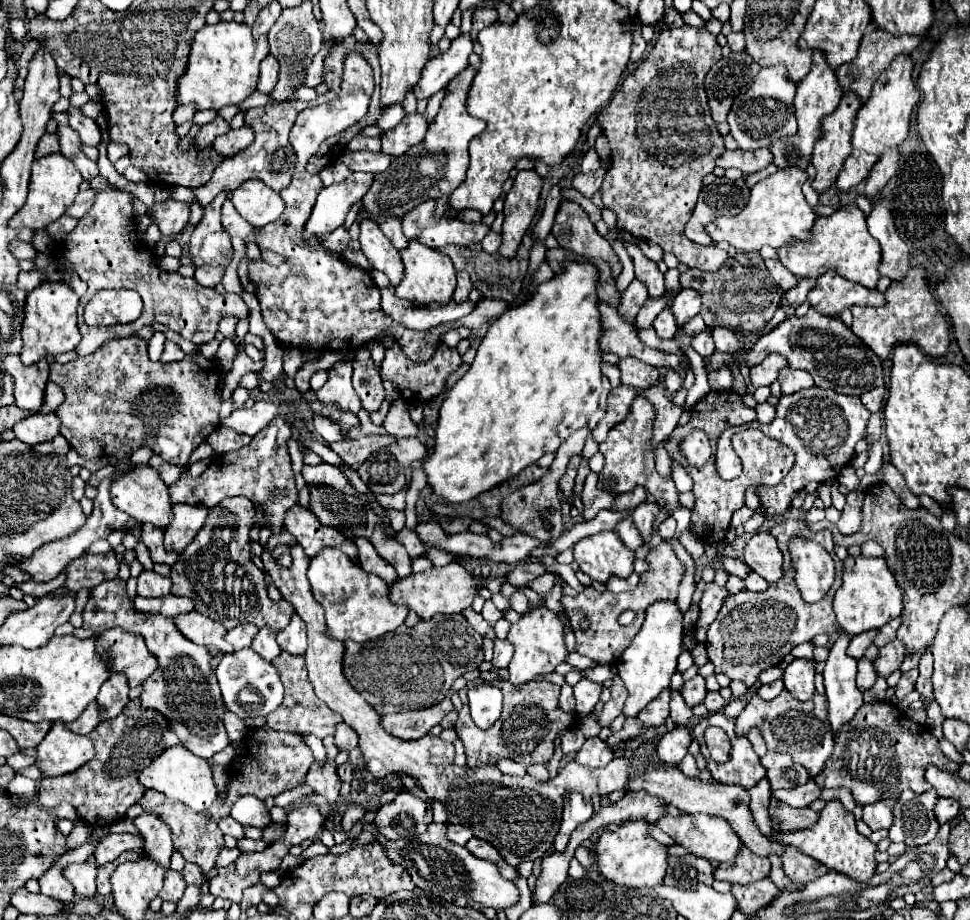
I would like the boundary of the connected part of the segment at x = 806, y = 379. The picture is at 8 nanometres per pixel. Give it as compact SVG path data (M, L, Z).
M785 367L777 379L781 383L783 395L791 395L791 393L797 393L801 389L811 389L815 385L813 377L807 371L797 371L791 367Z

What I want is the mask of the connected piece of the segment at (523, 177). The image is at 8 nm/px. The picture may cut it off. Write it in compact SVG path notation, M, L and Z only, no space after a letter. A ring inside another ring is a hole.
M519 171L519 175L513 181L511 191L505 197L505 223L503 223L503 243L499 247L499 253L503 257L513 257L527 227L531 225L537 207L539 207L539 195L543 187L543 177L535 171Z

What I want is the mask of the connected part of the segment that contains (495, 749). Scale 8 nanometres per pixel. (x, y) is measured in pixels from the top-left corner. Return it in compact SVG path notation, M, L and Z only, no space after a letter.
M497 681L495 683L503 691L503 713L495 725L489 729L479 729L471 721L469 705L467 705L467 687L459 691L463 701L463 709L459 711L459 719L455 723L455 731L465 745L467 765L497 765L499 759L509 757L523 765L543 763L547 765L555 753L555 739L559 733L577 725L577 717L559 707L561 687L553 683L529 683L515 687L513 683Z

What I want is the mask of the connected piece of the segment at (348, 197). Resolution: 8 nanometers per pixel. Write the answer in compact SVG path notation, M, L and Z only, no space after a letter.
M353 171L345 181L333 183L331 187L323 187L313 207L313 213L305 225L305 237L323 237L343 225L349 207L369 191L371 183L371 173Z

